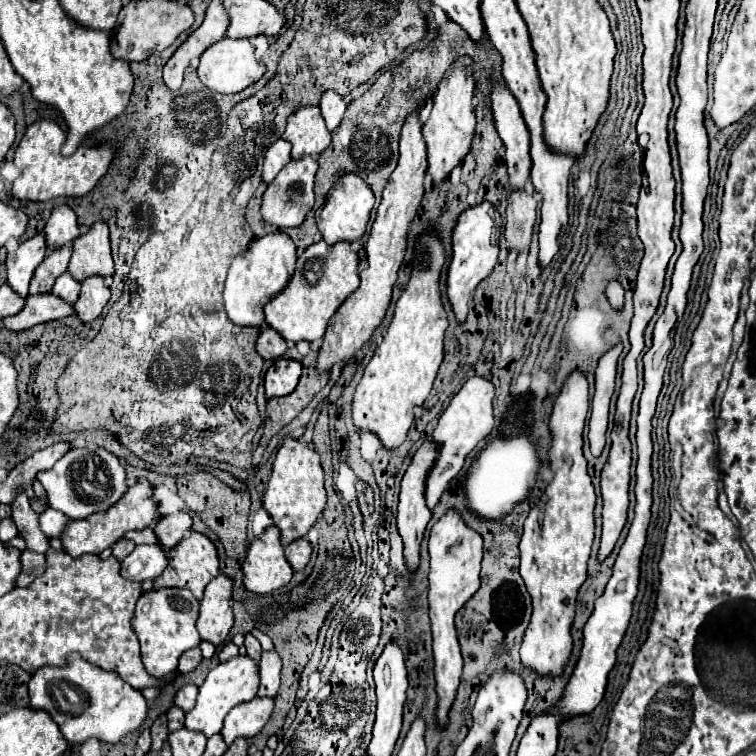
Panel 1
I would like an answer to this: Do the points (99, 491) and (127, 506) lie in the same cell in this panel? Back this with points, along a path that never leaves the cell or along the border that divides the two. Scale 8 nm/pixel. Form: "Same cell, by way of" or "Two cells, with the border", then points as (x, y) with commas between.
Two cells, with the border (70, 520), (84, 520), (96, 513), (106, 512), (125, 495), (128, 488)

